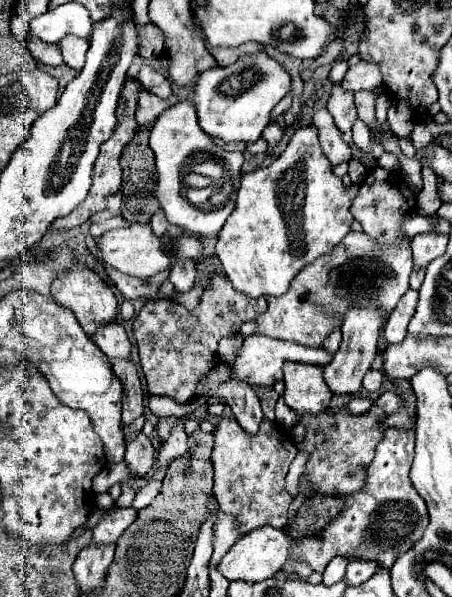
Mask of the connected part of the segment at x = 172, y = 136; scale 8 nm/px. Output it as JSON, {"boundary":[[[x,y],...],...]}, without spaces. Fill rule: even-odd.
{"boundary":[[[191,99],[187,101],[179,101],[177,105],[173,105],[171,109],[163,111],[153,129],[151,129],[151,139],[149,139],[149,147],[155,153],[155,165],[157,165],[157,175],[159,175],[159,183],[155,189],[155,195],[161,203],[161,209],[165,211],[167,219],[173,221],[175,225],[179,225],[185,233],[197,235],[197,237],[215,237],[221,227],[225,225],[227,217],[231,215],[231,211],[235,209],[235,199],[237,199],[237,191],[221,191],[223,193],[223,201],[219,203],[217,209],[201,209],[191,205],[189,199],[185,199],[183,195],[183,183],[181,183],[181,165],[191,157],[191,155],[199,155],[199,153],[209,153],[209,155],[217,155],[221,159],[221,149],[213,143],[213,139],[199,127],[197,115],[195,115],[195,105]]]}

